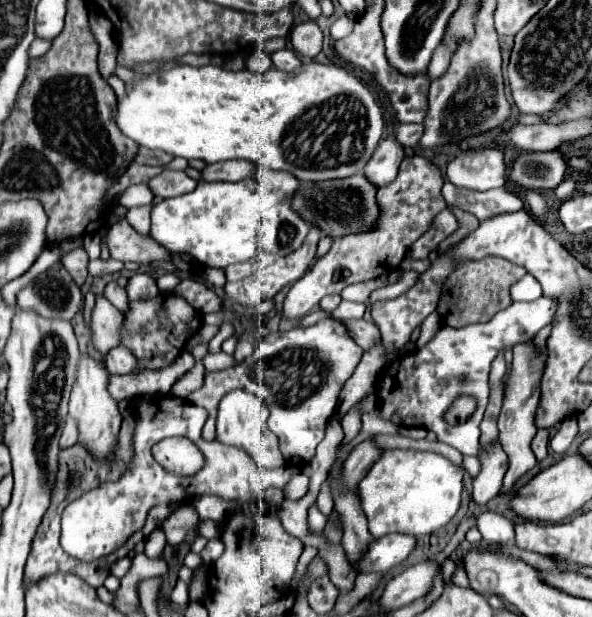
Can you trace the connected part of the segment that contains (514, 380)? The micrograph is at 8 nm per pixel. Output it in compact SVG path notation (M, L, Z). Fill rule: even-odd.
M532 342L514 346L512 372L510 372L506 384L504 384L504 406L502 406L500 420L498 420L500 444L502 444L502 450L508 454L508 472L504 476L500 496L504 496L516 484L518 478L522 478L526 472L530 472L536 466L536 456L532 454L530 442L536 434L534 412L536 412L538 400L540 400L540 376L542 376L542 370L544 370L544 360L546 360L546 352L536 354Z

